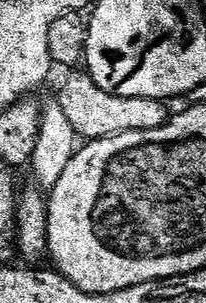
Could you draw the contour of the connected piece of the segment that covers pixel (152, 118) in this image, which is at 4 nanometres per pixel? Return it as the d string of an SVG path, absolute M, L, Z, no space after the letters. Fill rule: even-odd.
M82 71L71 72L67 77L70 78L63 83L56 98L79 138L99 141L102 137L115 137L121 133L152 131L165 125L168 120L168 105L165 101L113 97L111 93L100 91L94 80Z

